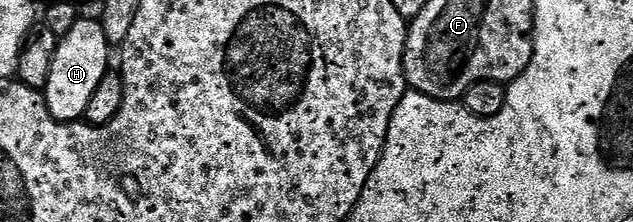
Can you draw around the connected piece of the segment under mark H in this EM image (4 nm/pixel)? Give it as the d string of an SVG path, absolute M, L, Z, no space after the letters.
M79 18L75 26L71 26L71 30L58 39L55 62L51 62L51 78L47 78L47 86L43 90L45 104L56 120L77 122L84 117L91 94L95 94L99 82L103 82L106 72L110 71L109 52L111 46L97 18Z

